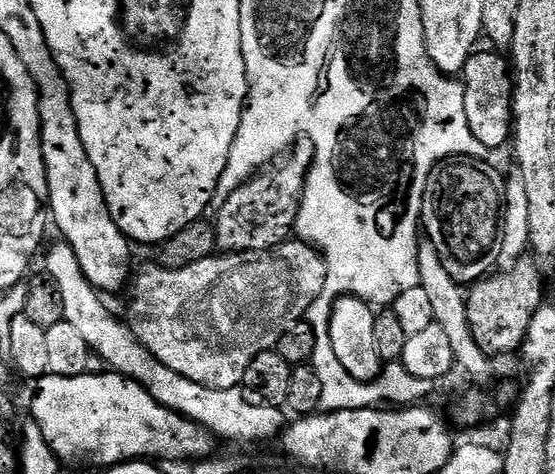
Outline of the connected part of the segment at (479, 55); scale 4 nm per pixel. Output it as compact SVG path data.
M478 50L467 61L463 72L465 108L471 133L487 149L501 147L510 142L513 133L513 76L504 54L496 50Z

